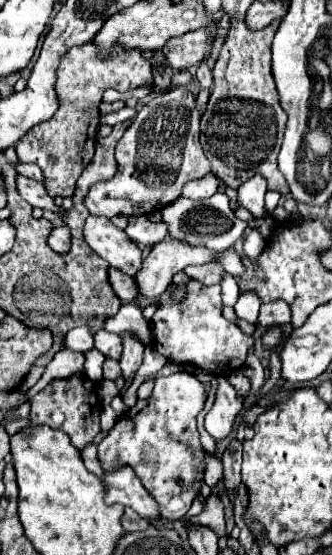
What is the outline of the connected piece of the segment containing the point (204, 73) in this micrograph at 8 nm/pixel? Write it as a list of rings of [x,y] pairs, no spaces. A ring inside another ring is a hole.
[[[200,65],[200,67],[198,67],[196,77],[198,77],[198,81],[200,81],[200,87],[202,87],[202,89],[212,89],[214,79],[212,79],[212,71],[210,71],[206,65]]]

